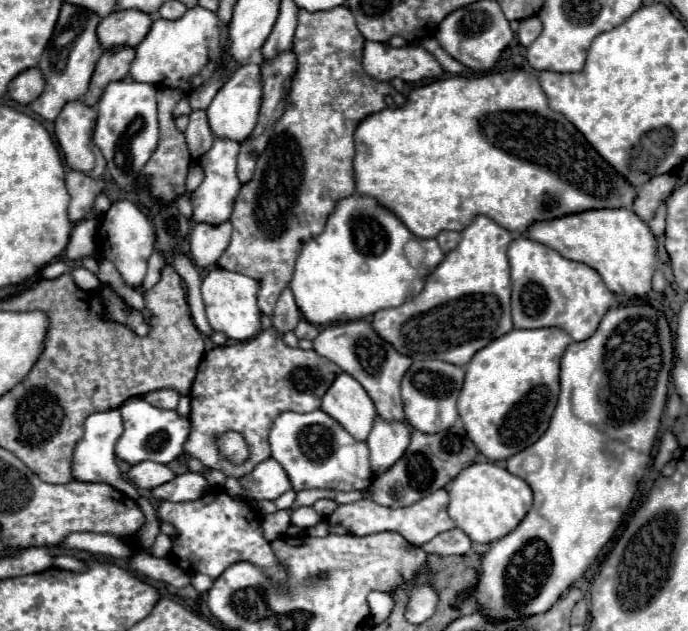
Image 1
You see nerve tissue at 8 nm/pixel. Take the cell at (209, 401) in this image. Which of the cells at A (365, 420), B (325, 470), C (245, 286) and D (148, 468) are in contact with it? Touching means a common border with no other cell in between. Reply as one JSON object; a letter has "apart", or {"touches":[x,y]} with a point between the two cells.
{"A":{"touches":[328,388]},"B":{"touches":[281,413]},"C":{"touches":[250,338]},"D":"apart"}

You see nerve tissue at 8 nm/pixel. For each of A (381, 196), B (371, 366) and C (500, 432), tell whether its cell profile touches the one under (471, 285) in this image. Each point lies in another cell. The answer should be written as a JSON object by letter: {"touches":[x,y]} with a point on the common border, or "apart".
{"A":{"touches":[490,219]},"B":{"touches":[388,342]},"C":{"touches":[486,345]}}

